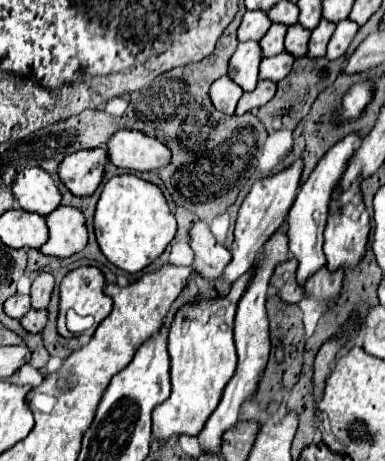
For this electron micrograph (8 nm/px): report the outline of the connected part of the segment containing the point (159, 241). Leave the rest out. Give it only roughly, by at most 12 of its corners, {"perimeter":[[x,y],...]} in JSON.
{"perimeter":[[136,175],[104,185],[100,251],[126,273],[162,255],[176,219]]}

